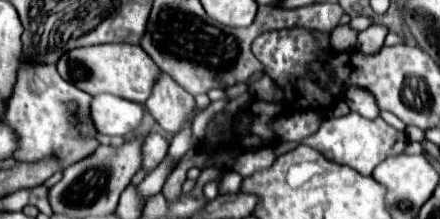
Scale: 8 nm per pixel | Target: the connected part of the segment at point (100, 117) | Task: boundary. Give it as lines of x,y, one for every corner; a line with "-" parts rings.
96,96
92,100
92,118
100,134
128,136
144,118
144,106
120,96

